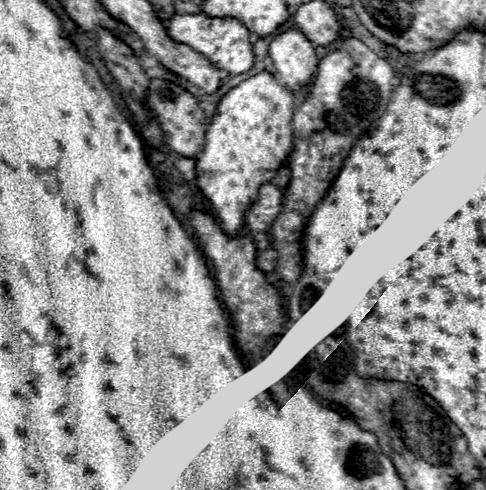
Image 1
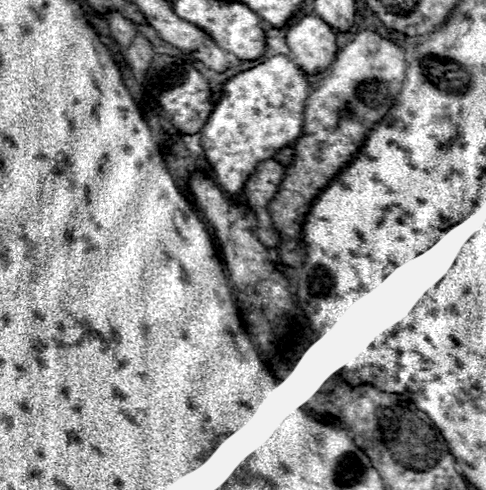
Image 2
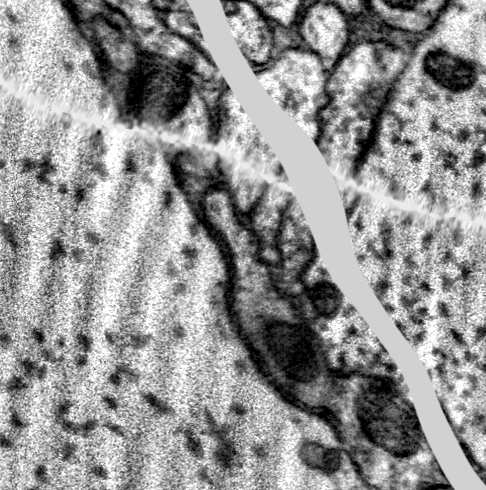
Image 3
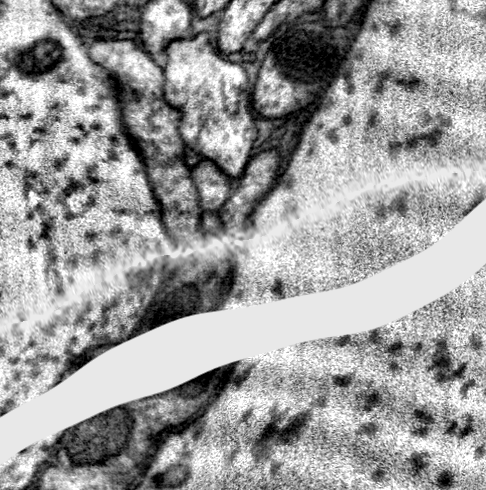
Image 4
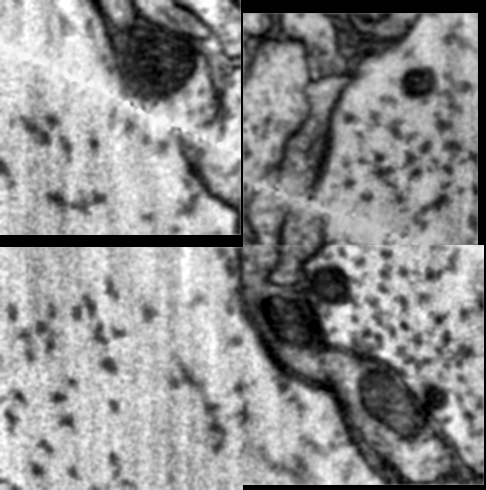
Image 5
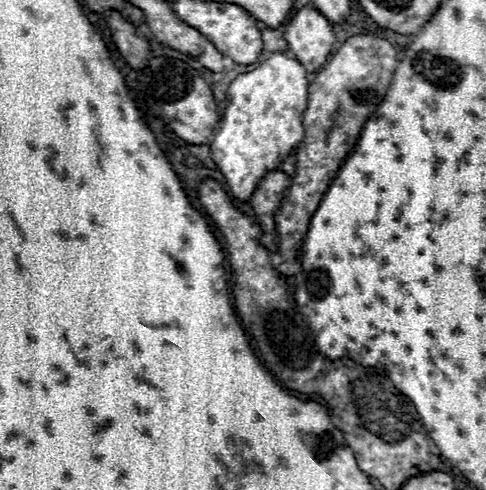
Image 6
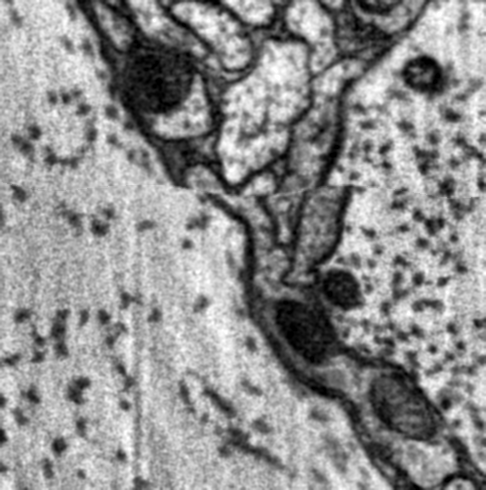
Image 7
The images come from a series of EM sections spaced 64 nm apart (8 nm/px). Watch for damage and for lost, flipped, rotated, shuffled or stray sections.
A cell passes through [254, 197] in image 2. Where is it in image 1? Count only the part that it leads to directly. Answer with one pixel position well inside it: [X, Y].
[260, 216]

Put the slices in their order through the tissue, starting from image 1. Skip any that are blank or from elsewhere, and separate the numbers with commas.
1, 2, 6, 3, 4, 7, 5

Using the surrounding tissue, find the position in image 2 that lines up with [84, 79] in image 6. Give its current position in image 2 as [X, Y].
[83, 73]

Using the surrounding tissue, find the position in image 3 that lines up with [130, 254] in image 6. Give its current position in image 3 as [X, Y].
[131, 276]

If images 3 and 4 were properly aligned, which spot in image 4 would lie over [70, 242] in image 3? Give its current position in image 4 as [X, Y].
[384, 205]

